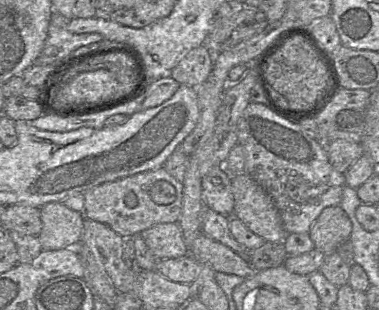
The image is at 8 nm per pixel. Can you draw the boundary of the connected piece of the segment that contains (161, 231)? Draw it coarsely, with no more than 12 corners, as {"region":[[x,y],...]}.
{"region":[[178,223],[140,234],[158,261],[189,254]]}

